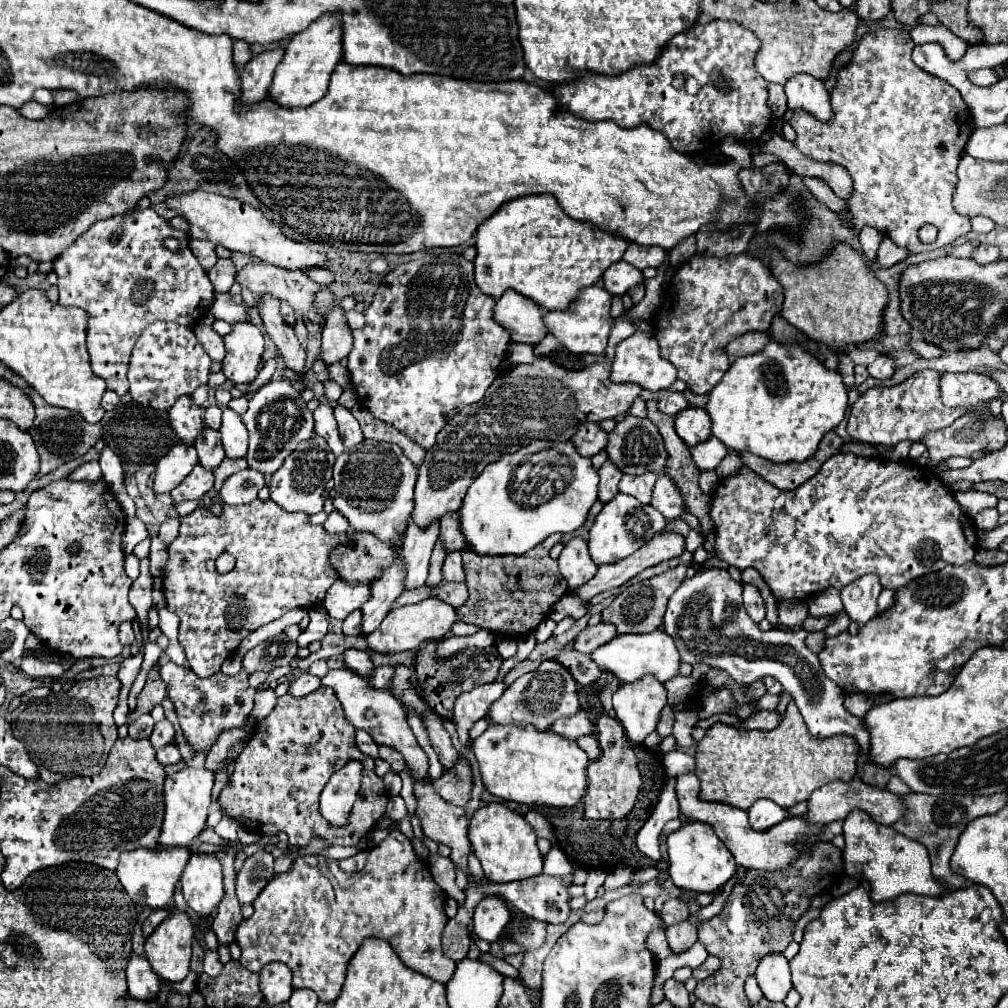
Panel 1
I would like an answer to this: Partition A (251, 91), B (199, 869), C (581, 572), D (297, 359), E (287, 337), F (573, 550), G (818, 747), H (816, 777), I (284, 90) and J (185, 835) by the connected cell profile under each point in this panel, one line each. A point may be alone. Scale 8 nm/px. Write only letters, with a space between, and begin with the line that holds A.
A
B
C F
D E
G H
I
J

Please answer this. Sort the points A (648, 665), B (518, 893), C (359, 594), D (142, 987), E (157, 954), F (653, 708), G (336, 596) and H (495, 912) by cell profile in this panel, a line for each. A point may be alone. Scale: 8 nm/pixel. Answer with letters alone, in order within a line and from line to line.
A
B
C G
D
E
F
H

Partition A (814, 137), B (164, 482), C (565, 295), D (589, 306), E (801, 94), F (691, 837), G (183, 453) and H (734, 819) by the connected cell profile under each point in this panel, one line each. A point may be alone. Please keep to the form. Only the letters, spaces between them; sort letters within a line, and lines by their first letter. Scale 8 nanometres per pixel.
A
B G
C
D
E
F
H

